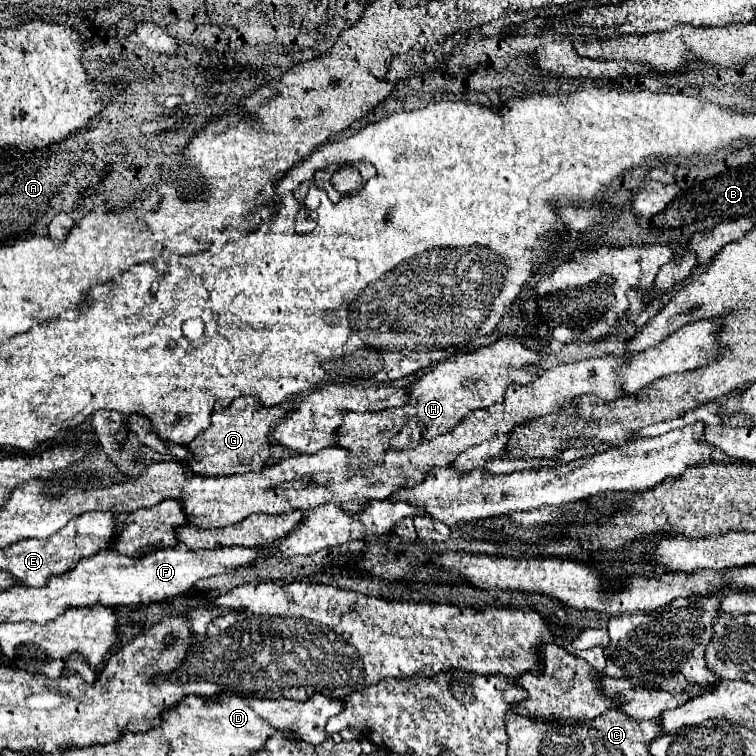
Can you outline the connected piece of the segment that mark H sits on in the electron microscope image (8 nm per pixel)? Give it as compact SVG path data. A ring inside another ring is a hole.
M507 336L473 352L457 352L451 360L437 364L429 374L421 376L413 384L413 396L409 396L401 408L345 416L337 434L339 446L353 452L353 456L373 456L373 460L381 460L381 452L387 452L389 448L413 448L419 446L421 440L437 438L449 428L455 428L469 412L501 402L509 384L529 384L535 380L537 376L527 374L523 366L537 364L539 368L541 356L537 350L547 348L547 342L539 344L531 336ZM467 378L473 380L469 388L463 386Z

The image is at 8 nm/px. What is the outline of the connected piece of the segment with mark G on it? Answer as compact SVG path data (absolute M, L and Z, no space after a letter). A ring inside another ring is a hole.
M253 397L235 399L227 408L218 408L213 411L211 426L203 430L187 448L193 452L193 460L189 464L199 474L211 476L227 476L227 474L245 474L245 472L261 472L267 466L271 456L271 434L277 422L293 410L295 402L283 402L279 406L263 406Z

